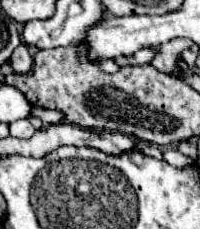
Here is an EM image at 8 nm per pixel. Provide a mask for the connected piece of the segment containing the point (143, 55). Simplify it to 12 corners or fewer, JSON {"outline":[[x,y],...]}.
{"outline":[[142,48],[130,58],[118,58],[118,66],[150,64],[154,48]]}

